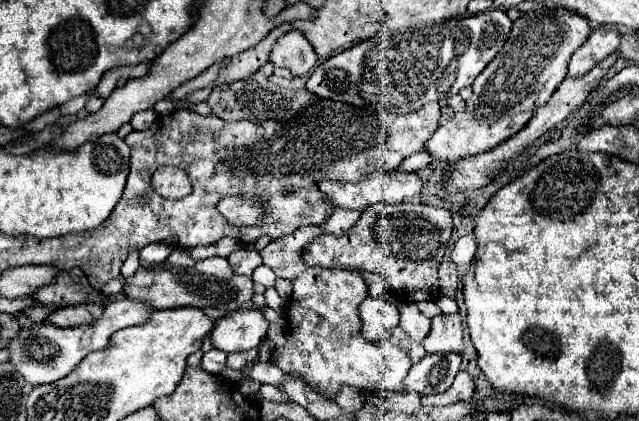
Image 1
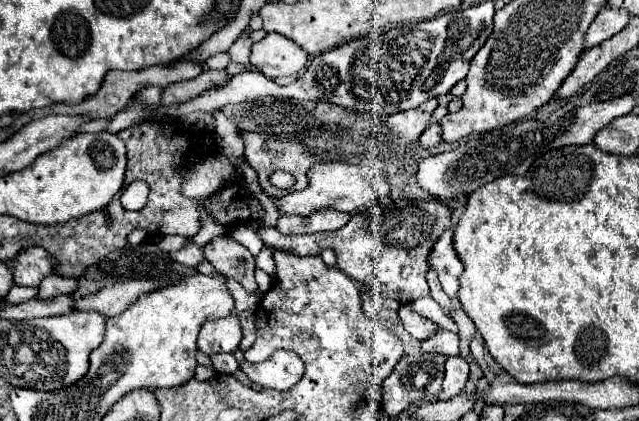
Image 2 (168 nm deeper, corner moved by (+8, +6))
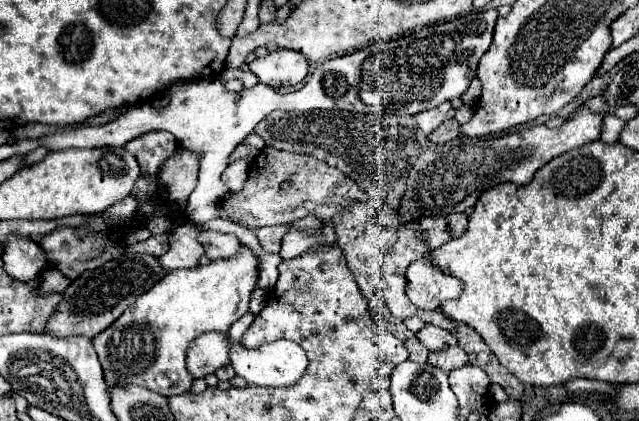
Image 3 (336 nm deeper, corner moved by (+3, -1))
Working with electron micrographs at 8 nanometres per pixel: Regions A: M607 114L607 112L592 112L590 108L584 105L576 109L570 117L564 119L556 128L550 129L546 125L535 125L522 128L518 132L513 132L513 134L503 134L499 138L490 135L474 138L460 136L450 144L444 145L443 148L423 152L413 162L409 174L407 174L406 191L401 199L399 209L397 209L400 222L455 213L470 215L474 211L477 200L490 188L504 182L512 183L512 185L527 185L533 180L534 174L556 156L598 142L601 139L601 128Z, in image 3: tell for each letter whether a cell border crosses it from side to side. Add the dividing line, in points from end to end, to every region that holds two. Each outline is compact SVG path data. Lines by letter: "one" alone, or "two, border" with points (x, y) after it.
A: one

